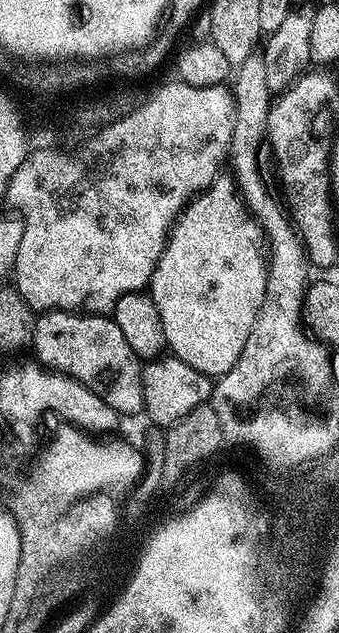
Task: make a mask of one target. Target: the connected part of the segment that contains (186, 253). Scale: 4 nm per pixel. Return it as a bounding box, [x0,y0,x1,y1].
[148,173,266,375]

